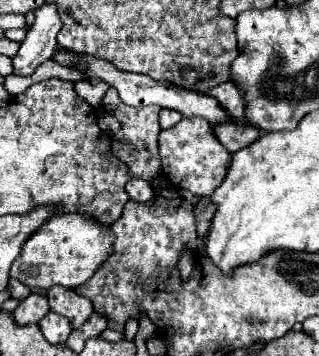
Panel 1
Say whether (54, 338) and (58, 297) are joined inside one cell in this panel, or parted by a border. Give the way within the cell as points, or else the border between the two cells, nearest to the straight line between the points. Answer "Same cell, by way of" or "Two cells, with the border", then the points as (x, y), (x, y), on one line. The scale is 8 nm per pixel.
Two cells, with the border (50, 311), (56, 312), (58, 315), (61, 316), (66, 316), (66, 319), (69, 319), (69, 322), (71, 323), (71, 326), (74, 329)

